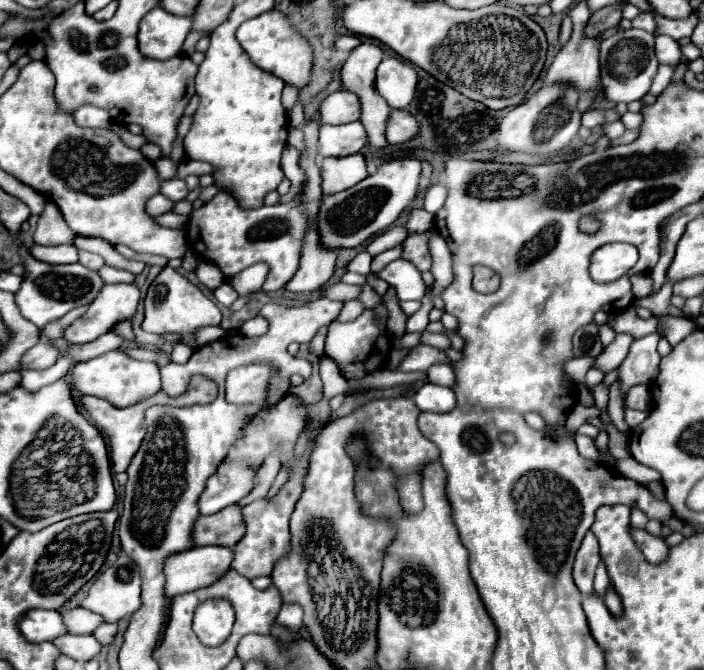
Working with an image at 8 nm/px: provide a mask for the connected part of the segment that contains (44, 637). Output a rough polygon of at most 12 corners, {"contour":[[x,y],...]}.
{"contour":[[28,611],[20,631],[30,643],[68,633],[58,611]]}

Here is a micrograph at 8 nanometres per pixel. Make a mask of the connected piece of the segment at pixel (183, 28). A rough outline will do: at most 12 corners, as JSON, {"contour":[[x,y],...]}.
{"contour":[[152,9],[138,47],[168,59],[182,51],[192,19]]}

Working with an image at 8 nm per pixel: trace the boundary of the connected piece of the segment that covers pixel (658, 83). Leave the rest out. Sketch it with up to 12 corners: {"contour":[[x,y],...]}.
{"contour":[[662,65],[650,93],[658,95],[674,77],[676,65]]}

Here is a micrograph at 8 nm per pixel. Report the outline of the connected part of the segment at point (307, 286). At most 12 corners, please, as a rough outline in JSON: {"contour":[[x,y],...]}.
{"contour":[[304,245],[292,293],[314,293],[334,275],[336,251]]}

